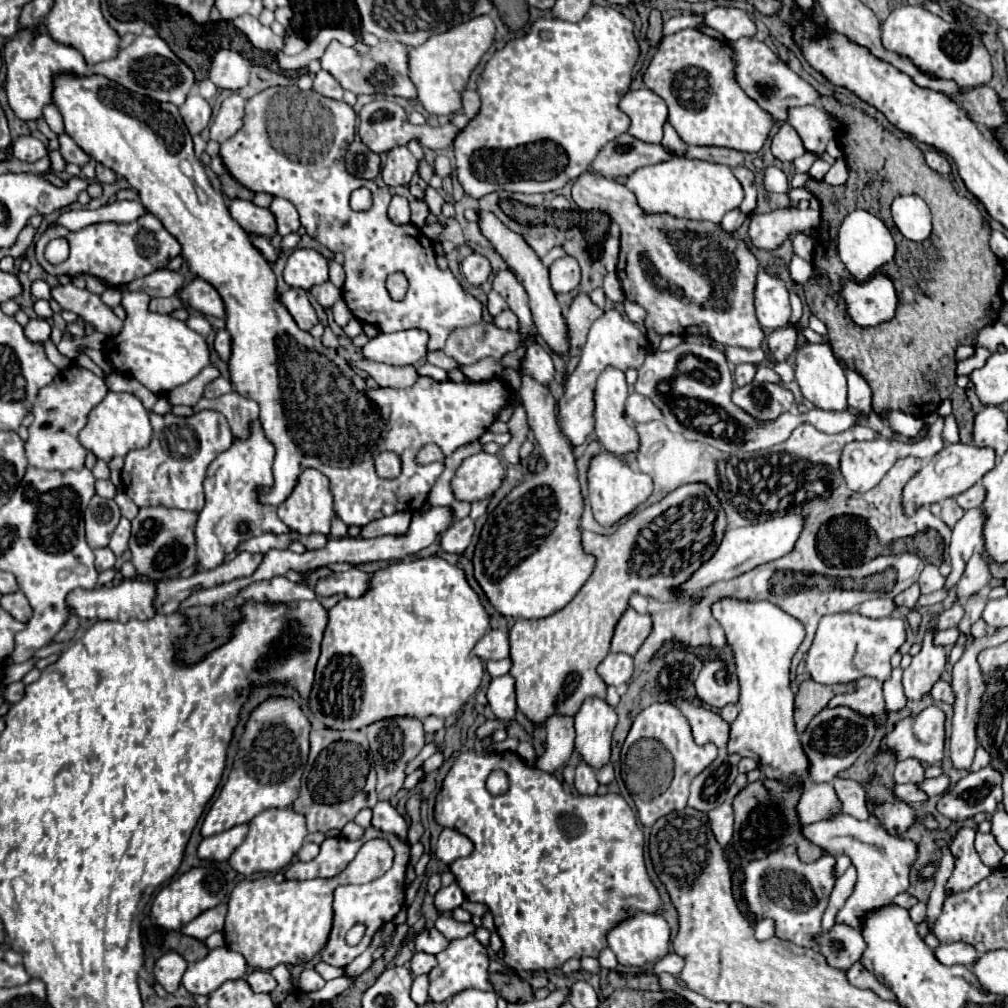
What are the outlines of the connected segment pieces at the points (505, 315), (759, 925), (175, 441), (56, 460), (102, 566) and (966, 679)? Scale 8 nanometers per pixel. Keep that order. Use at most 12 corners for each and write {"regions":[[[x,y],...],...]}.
{"regions":[[[507,308],[495,316],[497,328],[517,330],[519,320]],[[773,920],[757,921],[754,934],[757,940],[773,936]],[[149,412],[151,444],[121,470],[139,508],[199,512],[225,416]],[[57,376],[39,390],[25,454],[45,470],[81,470],[77,434],[105,398],[103,378]],[[97,548],[95,566],[99,572],[115,566],[115,554],[109,548]],[[971,638],[953,666],[955,716],[949,752],[957,770],[973,764],[977,718],[987,690],[975,668],[985,640]]]}

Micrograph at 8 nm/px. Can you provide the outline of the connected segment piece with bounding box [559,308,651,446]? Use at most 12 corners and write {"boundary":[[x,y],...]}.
{"boundary":[[617,308],[593,322],[567,378],[559,426],[573,446],[595,426],[595,382],[639,370],[651,344]]}

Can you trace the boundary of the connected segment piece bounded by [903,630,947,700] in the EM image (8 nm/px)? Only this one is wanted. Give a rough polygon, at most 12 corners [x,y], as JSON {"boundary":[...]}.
{"boundary":[[931,644],[903,674],[905,696],[921,700],[941,678],[947,654]]}

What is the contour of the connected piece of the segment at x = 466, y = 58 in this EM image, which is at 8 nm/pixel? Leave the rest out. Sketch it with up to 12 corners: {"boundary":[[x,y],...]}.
{"boundary":[[477,16],[409,48],[409,78],[429,114],[461,110],[495,24]]}

